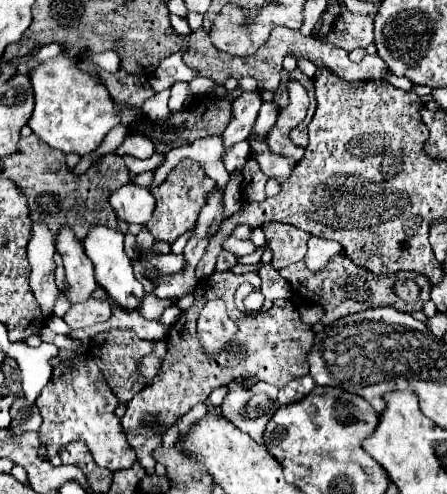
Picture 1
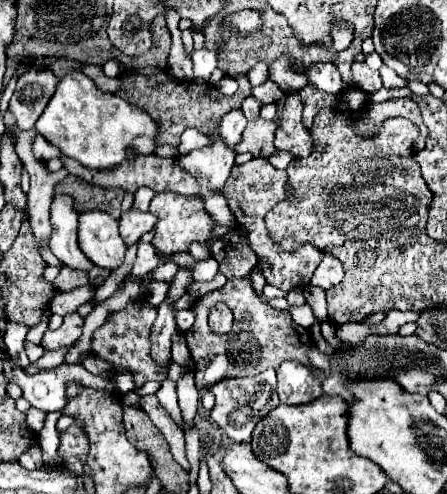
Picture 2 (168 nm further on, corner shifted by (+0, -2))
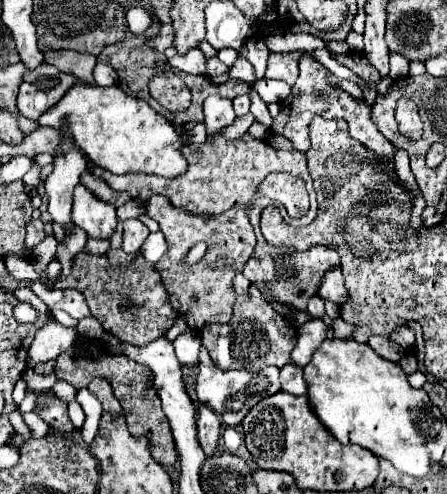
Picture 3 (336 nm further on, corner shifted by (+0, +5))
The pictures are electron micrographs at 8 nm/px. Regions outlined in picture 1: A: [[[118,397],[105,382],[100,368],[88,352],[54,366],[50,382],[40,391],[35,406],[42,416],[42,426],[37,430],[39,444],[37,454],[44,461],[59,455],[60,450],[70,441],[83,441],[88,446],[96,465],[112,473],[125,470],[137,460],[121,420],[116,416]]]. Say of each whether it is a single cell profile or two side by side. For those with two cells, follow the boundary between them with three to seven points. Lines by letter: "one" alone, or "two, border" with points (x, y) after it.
A: one

